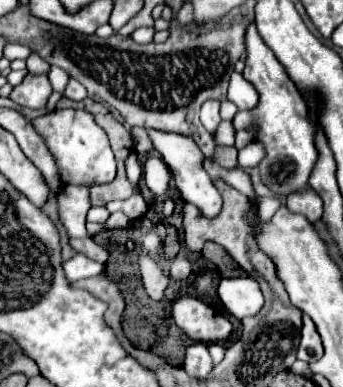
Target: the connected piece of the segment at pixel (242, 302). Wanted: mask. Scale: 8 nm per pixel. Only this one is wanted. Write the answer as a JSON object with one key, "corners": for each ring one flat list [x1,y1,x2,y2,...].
{"corners":[[250,276,222,278,218,286,218,296,226,310,238,320,258,314,264,304,260,284]]}

